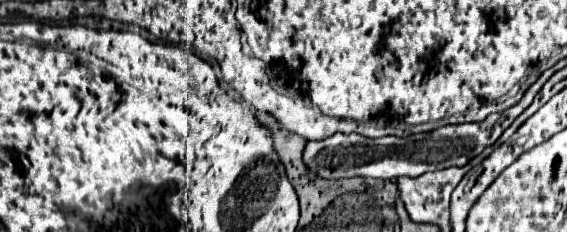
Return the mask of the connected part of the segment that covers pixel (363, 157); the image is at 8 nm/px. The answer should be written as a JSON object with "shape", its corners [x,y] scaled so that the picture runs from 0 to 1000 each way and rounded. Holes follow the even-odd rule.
{"shape":[[[968,302],[926,397],[922,431],[908,448],[901,474],[891,474],[884,491],[866,491],[852,526],[838,534],[792,534],[781,552],[771,552],[764,569],[743,569],[743,578],[725,578],[725,586],[675,586],[675,595],[644,595],[637,578],[587,578],[573,603],[563,612],[541,612],[534,647],[534,698],[545,724],[549,750],[559,750],[563,767],[573,776],[598,776],[598,767],[626,767],[626,759],[654,759],[654,767],[700,767],[700,759],[743,759],[750,741],[764,733],[781,733],[792,716],[820,716],[831,681],[848,664],[855,629],[869,621],[887,560],[940,440],[944,405],[954,388],[961,362],[961,328]],[[862,526],[869,552],[859,552]]]}

